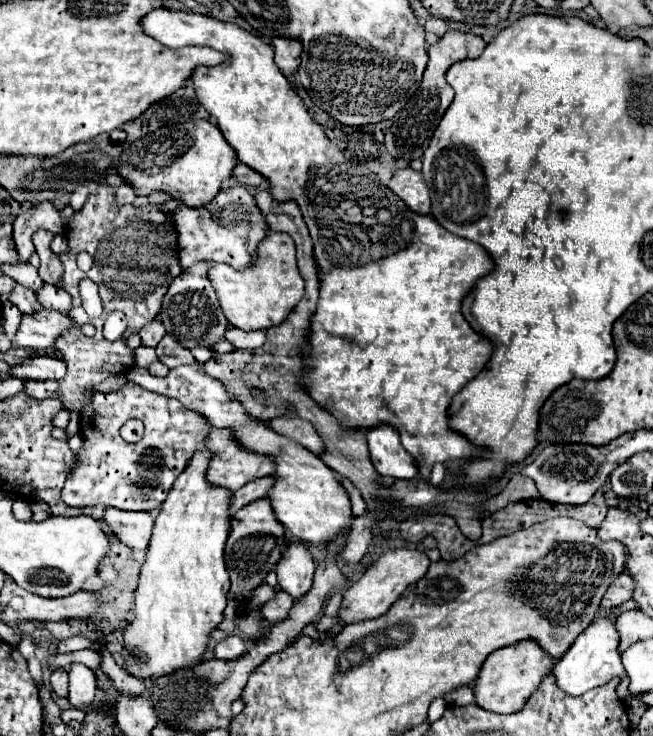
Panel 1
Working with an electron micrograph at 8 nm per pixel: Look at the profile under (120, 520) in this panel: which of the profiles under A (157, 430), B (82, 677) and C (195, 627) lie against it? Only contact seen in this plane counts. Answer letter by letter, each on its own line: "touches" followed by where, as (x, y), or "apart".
A: touches (129, 509)
B: apart
C: touches (152, 530)

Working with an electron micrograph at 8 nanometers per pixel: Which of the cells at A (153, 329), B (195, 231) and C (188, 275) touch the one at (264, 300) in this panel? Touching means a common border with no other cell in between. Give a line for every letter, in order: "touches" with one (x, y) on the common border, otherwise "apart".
A: apart
B: touches (246, 267)
C: touches (217, 296)

